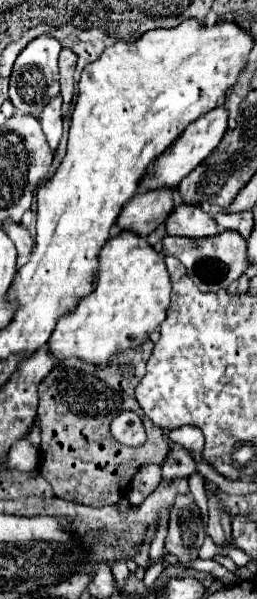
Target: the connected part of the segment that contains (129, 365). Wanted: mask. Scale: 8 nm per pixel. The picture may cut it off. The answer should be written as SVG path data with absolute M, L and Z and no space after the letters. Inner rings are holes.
M146 341L136 349L114 355L114 359L120 361L112 361L108 365L66 359L66 363L58 363L40 383L38 423L42 431L42 445L38 471L52 485L56 497L90 507L116 505L142 465L164 463L170 447L168 439L160 427L154 427L150 419L142 415L134 397L134 387L146 373L146 361L152 347L154 343ZM120 411L134 411L144 421L148 435L144 443L144 457L132 457L132 449L112 437L110 421Z

